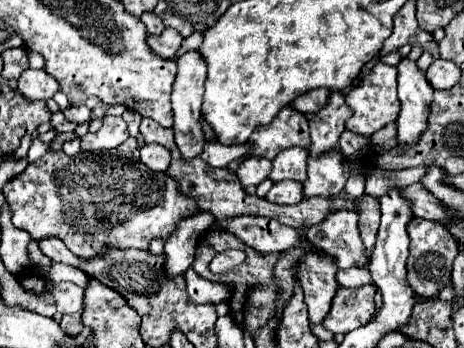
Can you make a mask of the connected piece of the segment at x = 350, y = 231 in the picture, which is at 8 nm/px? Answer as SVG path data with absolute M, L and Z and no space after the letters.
M334 210L320 224L306 228L310 244L334 256L338 268L346 270L358 264L368 264L362 252L358 234L358 214L354 210Z

